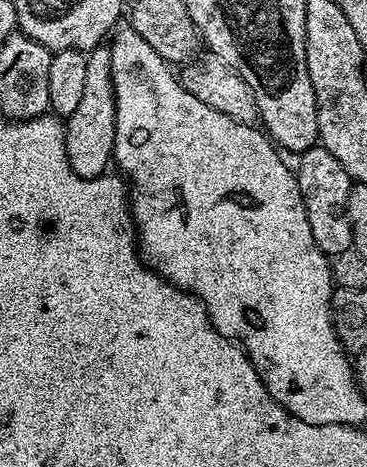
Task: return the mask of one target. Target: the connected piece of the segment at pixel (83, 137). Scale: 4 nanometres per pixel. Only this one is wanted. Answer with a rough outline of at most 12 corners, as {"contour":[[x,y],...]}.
{"contour":[[109,47],[90,49],[80,103],[65,117],[68,166],[111,167],[116,98]]}

